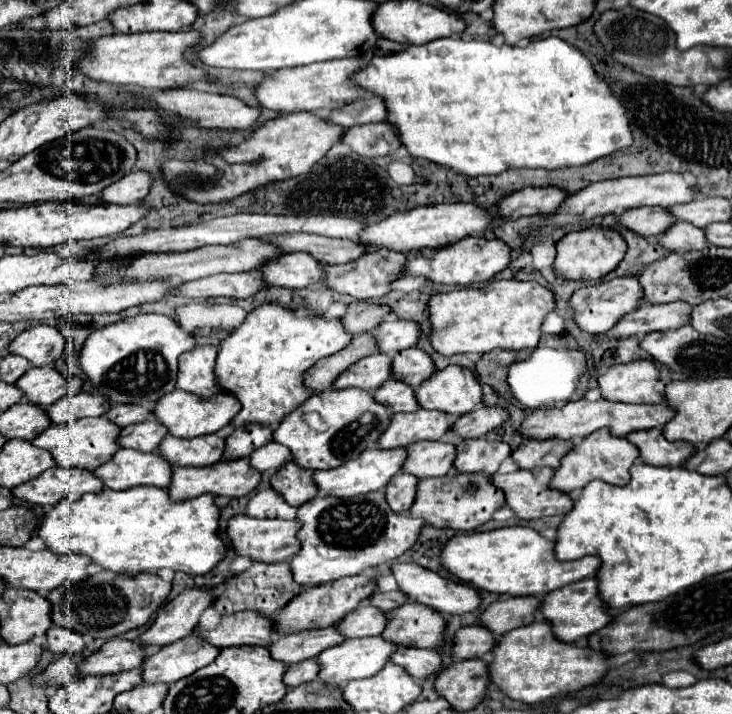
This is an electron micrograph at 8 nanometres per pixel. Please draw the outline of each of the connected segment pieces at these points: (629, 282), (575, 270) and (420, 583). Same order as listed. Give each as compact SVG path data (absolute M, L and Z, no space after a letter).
M622 276L612 278L608 282L596 282L592 286L584 286L572 294L572 312L574 322L590 332L590 334L604 334L624 318L624 314L634 312L640 304L644 304L644 290L638 276Z
M588 226L584 230L572 230L566 236L562 236L556 242L556 260L554 260L554 270L558 276L566 280L598 280L622 262L626 254L626 242L624 238L612 230L612 228L598 228L598 226Z
M394 564L394 576L400 584L400 590L418 600L420 604L426 604L430 608L434 608L436 612L440 612L442 616L452 616L452 614L468 614L474 612L480 606L480 594L476 588L464 584L464 582L456 582L454 578L444 578L434 570L428 570L424 566L418 564Z

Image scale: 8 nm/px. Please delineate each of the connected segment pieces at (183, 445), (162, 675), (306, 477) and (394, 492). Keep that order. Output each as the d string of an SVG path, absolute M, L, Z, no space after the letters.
M218 434L198 438L166 436L158 446L158 454L174 466L212 466L224 456L224 438Z
M196 634L180 638L168 646L162 646L156 654L146 658L142 666L144 682L178 682L198 668L208 666L218 658L218 654L220 648L212 646Z
M296 462L284 464L272 478L270 484L278 490L290 506L302 506L318 496L318 486L314 482L314 470L302 468Z
M400 472L396 474L396 478L392 478L392 482L386 488L386 498L394 512L404 514L412 508L414 498L416 498L416 484L418 480L406 472Z

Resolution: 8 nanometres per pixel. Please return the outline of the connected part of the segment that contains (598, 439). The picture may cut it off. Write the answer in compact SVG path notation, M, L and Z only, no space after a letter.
M602 428L590 434L588 438L584 438L580 444L574 446L574 450L570 450L564 456L560 468L556 470L550 482L550 488L556 488L560 492L572 492L572 490L584 488L590 480L596 480L596 478L602 478L604 482L614 486L626 486L626 482L630 480L630 466L638 456L640 456L640 450L632 442L628 442L626 438L614 436L608 428Z

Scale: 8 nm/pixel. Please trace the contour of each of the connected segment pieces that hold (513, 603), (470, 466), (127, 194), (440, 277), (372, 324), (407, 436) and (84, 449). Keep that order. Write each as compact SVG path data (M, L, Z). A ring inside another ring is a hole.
M518 596L508 600L498 600L490 604L480 616L480 624L490 628L496 636L510 632L520 626L528 626L536 620L540 610L540 600L534 596Z
M468 438L462 440L458 446L456 456L456 470L458 472L484 472L494 474L504 458L510 456L510 446L506 442L490 442L486 438Z
M130 172L120 182L104 188L98 198L106 204L138 204L150 190L150 176L146 172Z
M468 236L460 242L442 246L442 248L424 248L416 250L414 256L406 262L404 274L410 276L426 276L436 284L450 284L450 286L468 286L468 284L480 284L494 278L494 274L506 270L512 262L512 250L506 242L500 238L480 238L480 236Z
M352 302L342 322L350 334L362 334L378 328L382 320L392 312L392 308L376 302Z
M416 410L416 412L410 412L410 414L394 414L392 416L392 422L388 426L388 430L380 436L380 446L382 448L400 448L400 446L408 446L412 442L418 442L418 440L440 440L444 434L448 434L452 430L452 418L446 414L446 412L440 412L440 410Z
M98 416L98 418L80 418L76 422L70 424L52 424L44 434L40 434L38 438L32 440L34 446L44 448L48 452L52 452L52 456L56 458L58 466L64 468L88 468L94 470L102 464L106 464L114 452L120 448L118 444L118 434L120 434L120 426L116 426L114 422L110 422L106 416Z

